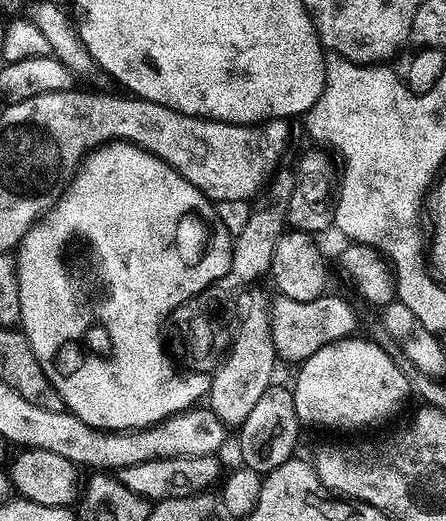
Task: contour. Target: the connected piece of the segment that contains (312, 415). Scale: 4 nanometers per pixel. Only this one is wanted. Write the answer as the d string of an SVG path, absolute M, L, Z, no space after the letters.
M349 337L347 339L339 339L330 345L326 345L322 349L318 349L318 353L314 353L310 358L305 359L299 366L296 375L296 387L291 388L292 396L294 397L294 409L298 413L301 424L312 427L333 427L336 431L356 431L359 427L368 427L371 423L380 423L383 419L388 419L400 406L404 403L404 398L409 398L410 392L408 390L408 382L404 376L403 366L388 356L389 352L384 350L379 343L373 343L371 338L364 337L364 339L356 339L357 337Z

